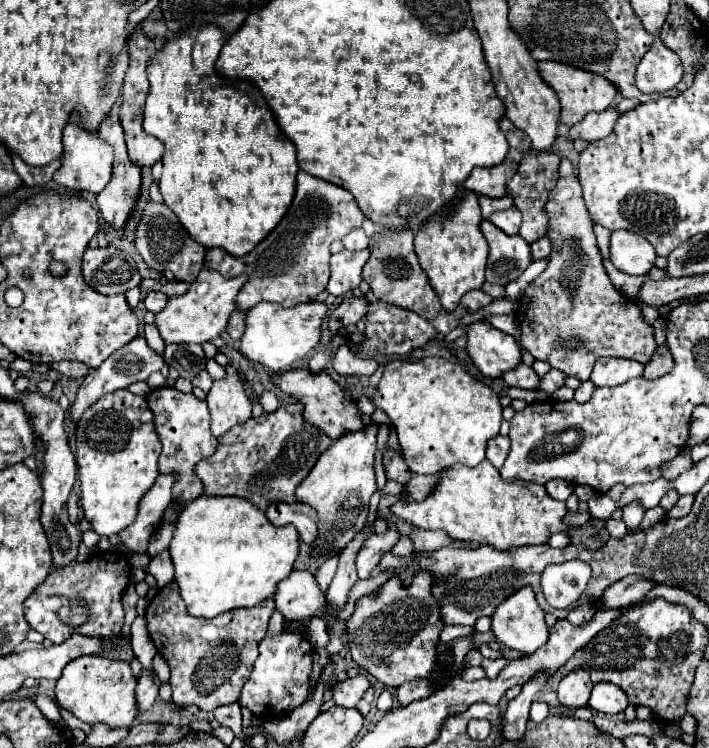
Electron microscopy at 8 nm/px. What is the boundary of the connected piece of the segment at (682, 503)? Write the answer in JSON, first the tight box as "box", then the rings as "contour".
{"box":[667,495,693,519],"contour":[[[681,495],[679,497],[679,501],[671,507],[671,511],[667,511],[667,519],[669,517],[673,517],[673,519],[677,519],[677,517],[685,517],[689,511],[691,511],[691,505],[693,505],[693,495]]]}

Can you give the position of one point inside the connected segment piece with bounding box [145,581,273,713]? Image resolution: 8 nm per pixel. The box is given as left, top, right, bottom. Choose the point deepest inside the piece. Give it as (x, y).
(210, 659)

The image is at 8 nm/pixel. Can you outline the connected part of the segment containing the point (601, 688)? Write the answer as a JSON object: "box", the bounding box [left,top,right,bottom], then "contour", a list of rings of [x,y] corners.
{"box":[589,683,629,715],"contour":[[[595,683],[593,691],[591,691],[591,699],[589,699],[589,707],[605,713],[605,715],[615,715],[615,713],[623,713],[625,707],[629,705],[625,691],[621,691],[621,687],[613,685],[613,683]]]}

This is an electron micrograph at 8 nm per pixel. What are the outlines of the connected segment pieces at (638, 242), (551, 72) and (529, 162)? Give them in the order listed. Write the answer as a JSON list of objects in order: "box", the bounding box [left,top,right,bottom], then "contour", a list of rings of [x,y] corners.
[{"box":[609,231,655,275],"contour":[[[613,231],[609,239],[611,263],[627,275],[645,275],[655,265],[655,251],[641,235],[633,231]]]},{"box":[537,61,617,127],"contour":[[[537,61],[537,71],[539,71],[541,79],[557,93],[559,103],[561,103],[559,121],[565,123],[567,127],[573,127],[573,123],[579,123],[591,111],[605,111],[617,95],[617,89],[601,75],[593,75],[589,71],[581,71],[581,69],[569,67],[565,63]]]},{"box":[507,151,559,243],"contour":[[[527,151],[523,155],[523,159],[519,161],[517,173],[509,179],[507,183],[507,197],[513,199],[513,203],[517,205],[517,209],[523,213],[523,223],[519,233],[533,243],[535,239],[545,237],[547,229],[549,229],[549,217],[545,213],[545,203],[549,197],[549,191],[555,187],[557,179],[559,179],[559,155],[553,151]]]}]

